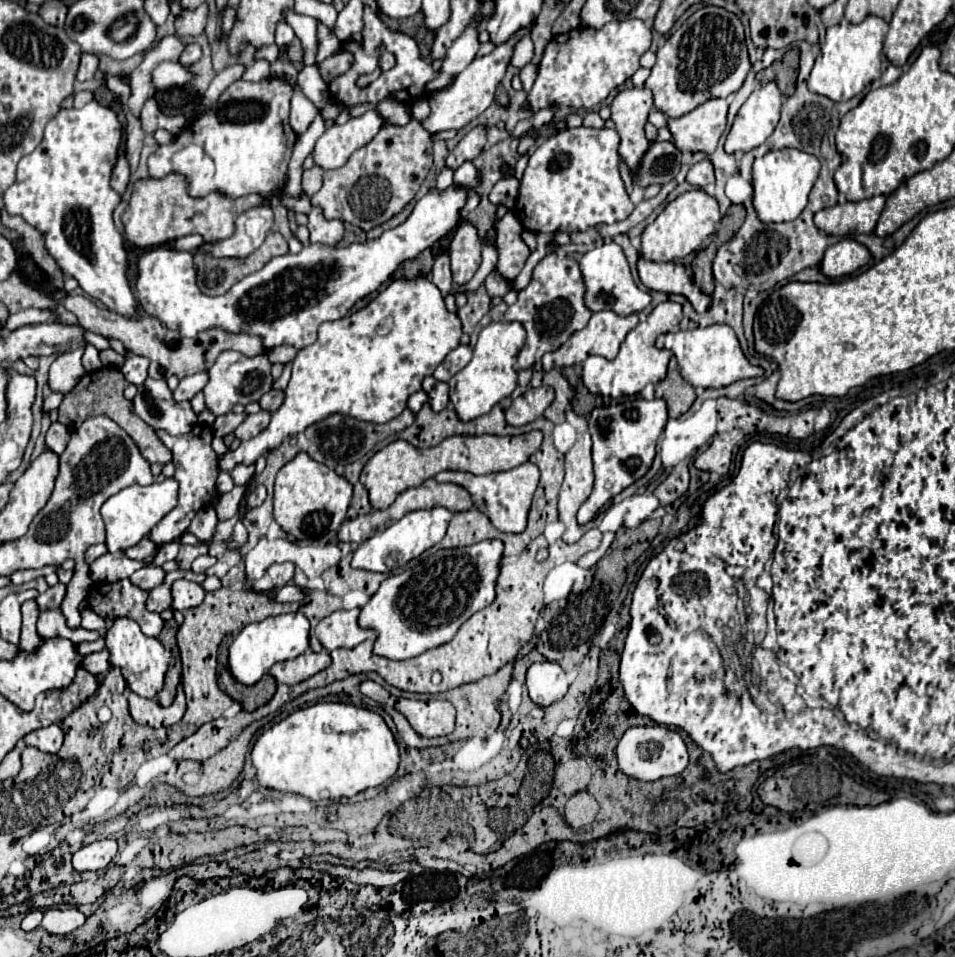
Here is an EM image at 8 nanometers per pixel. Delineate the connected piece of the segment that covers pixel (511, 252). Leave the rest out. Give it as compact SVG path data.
M506 212L494 224L496 238L494 238L494 242L490 246L498 252L496 270L508 282L512 282L520 274L520 270L524 268L524 264L526 264L526 260L530 256L530 248L520 238L522 230L524 230L522 224L518 222L518 218L512 212Z

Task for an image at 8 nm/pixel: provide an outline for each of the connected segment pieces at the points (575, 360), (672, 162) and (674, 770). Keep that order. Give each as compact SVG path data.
M602 310L602 312L596 312L592 314L590 322L586 324L584 330L580 332L574 332L566 344L562 344L558 350L554 352L548 352L544 358L542 358L542 364L544 364L544 370L552 370L552 368L566 368L566 366L574 366L574 364L582 364L588 356L592 354L598 354L598 356L604 356L608 360L614 360L616 354L618 354L618 348L620 344L624 342L626 334L638 324L638 316L636 314L630 314L630 316L618 316L614 314L612 310Z
M656 142L644 154L640 168L634 174L634 184L666 184L678 174L680 162L682 152L674 146L674 142Z
M638 726L626 730L618 742L618 764L626 776L652 782L664 776L680 774L688 766L688 750L676 730L670 730L666 726Z

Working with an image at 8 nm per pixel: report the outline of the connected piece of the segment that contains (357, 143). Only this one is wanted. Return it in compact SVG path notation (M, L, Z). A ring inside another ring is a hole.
M376 108L350 118L342 126L330 126L316 142L314 162L324 170L344 166L350 154L366 146L384 126L388 126L388 122Z

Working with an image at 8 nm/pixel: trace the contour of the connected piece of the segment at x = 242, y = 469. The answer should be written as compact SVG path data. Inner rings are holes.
M238 464L238 466L234 466L234 470L232 470L230 474L232 474L236 486L244 486L244 484L248 484L248 480L254 476L254 466Z

